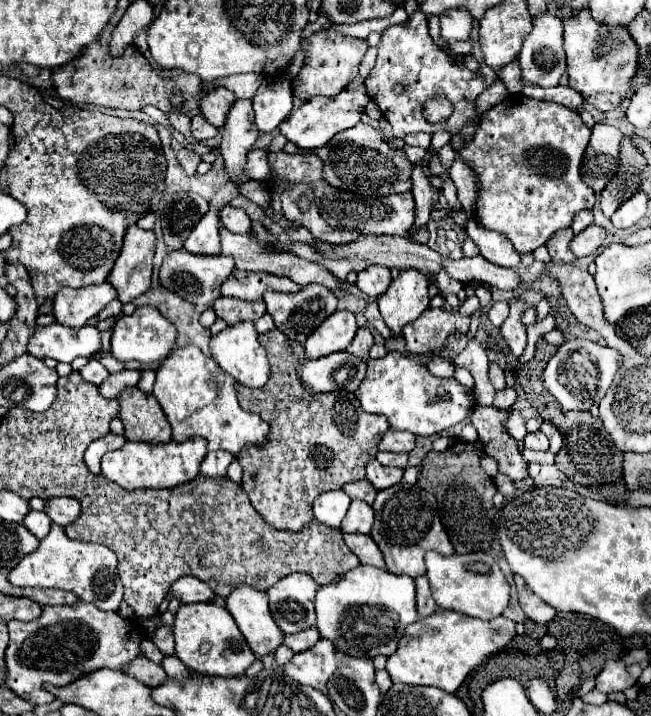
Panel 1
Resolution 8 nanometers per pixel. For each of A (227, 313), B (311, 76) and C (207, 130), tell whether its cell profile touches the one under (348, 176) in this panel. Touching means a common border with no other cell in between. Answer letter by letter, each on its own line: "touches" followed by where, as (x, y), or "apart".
A: apart
B: apart
C: apart

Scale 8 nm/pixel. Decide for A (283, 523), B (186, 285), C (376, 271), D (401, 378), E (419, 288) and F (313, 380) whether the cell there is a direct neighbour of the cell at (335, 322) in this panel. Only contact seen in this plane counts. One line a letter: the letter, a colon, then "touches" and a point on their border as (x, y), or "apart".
A: touches (304, 350)
B: apart
C: apart
D: apart
E: apart
F: touches (326, 355)

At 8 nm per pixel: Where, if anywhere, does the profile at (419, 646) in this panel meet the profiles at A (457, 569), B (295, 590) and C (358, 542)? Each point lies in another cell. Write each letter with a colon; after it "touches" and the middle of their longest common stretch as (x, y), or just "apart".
A: touches (470, 615)
B: apart
C: apart

